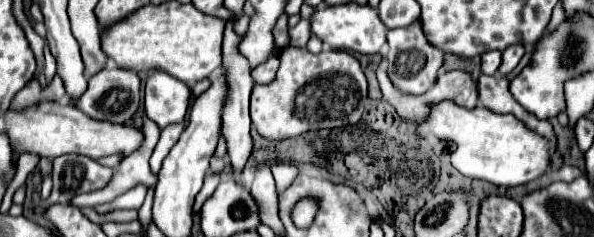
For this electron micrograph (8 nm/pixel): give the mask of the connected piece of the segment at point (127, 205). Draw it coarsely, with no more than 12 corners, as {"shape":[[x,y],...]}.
{"shape":[[136,185],[114,201],[95,206],[102,215],[117,209],[140,209],[146,187]]}

